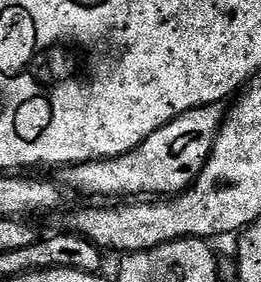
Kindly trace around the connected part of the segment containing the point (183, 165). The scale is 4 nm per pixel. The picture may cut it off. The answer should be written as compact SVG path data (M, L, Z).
M222 104L197 107L193 111L181 114L165 127L153 131L145 143L141 143L133 151L120 157L110 157L100 161L86 161L80 165L66 166L66 188L75 193L84 193L87 197L119 197L115 199L159 199L164 195L178 195L184 189L191 188L201 175L207 160L215 147L215 140L225 120L225 109Z

